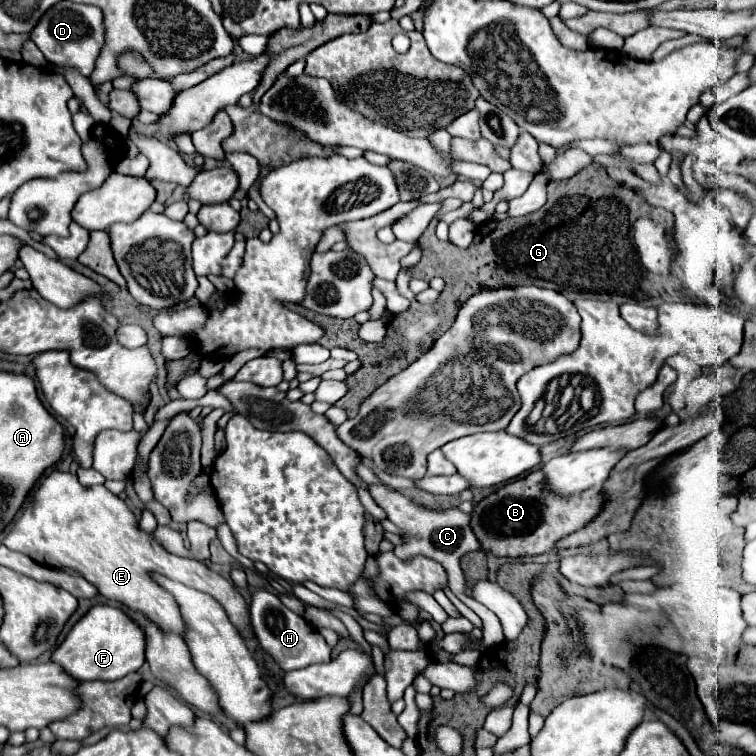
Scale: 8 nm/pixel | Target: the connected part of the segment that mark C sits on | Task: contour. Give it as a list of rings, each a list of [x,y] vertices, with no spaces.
[[[370,486],[370,494],[374,496],[374,500],[388,512],[388,520],[394,522],[398,528],[404,530],[404,536],[402,536],[403,544],[396,545],[394,553],[402,560],[406,561],[414,556],[428,556],[436,562],[440,562],[446,572],[448,572],[448,586],[450,590],[458,598],[470,606],[480,618],[482,618],[482,624],[484,624],[484,644],[486,646],[492,646],[492,644],[498,644],[504,640],[502,636],[502,626],[496,618],[494,612],[490,612],[488,608],[484,608],[480,602],[476,602],[474,598],[468,598],[464,596],[464,590],[466,590],[466,578],[464,578],[464,572],[460,568],[460,558],[466,554],[466,552],[474,552],[474,550],[482,550],[480,548],[480,542],[476,540],[474,532],[472,532],[472,526],[470,526],[470,520],[472,520],[472,514],[468,512],[462,512],[462,510],[428,510],[424,506],[418,506],[416,502],[412,502],[410,498],[406,498],[402,492],[396,492],[396,490],[390,490],[386,486]]]

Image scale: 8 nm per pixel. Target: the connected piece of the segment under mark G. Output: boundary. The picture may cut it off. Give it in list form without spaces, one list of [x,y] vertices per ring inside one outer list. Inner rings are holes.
[[[590,164],[570,180],[550,180],[548,202],[540,210],[520,218],[506,218],[500,222],[490,220],[480,226],[476,230],[474,242],[466,250],[438,240],[434,234],[436,220],[432,220],[418,240],[422,246],[422,260],[414,266],[414,278],[442,276],[446,280],[446,288],[440,294],[438,304],[412,304],[406,312],[394,316],[388,322],[386,338],[380,343],[360,340],[360,324],[354,318],[320,316],[316,312],[308,312],[302,306],[294,306],[298,314],[326,330],[318,344],[329,350],[340,347],[358,352],[362,368],[348,376],[348,394],[340,398],[336,406],[344,408],[348,418],[356,416],[366,396],[392,378],[392,374],[398,374],[416,358],[420,358],[440,336],[436,330],[440,330],[448,318],[456,316],[460,306],[470,296],[486,286],[516,288],[534,284],[558,292],[560,288],[564,288],[564,292],[586,292],[596,300],[612,300],[616,304],[642,302],[650,294],[646,284],[648,272],[640,262],[640,254],[632,238],[632,224],[642,216],[640,206],[642,200],[632,190],[616,186],[608,180],[602,164]],[[396,350],[404,350],[406,354],[392,360]]]

